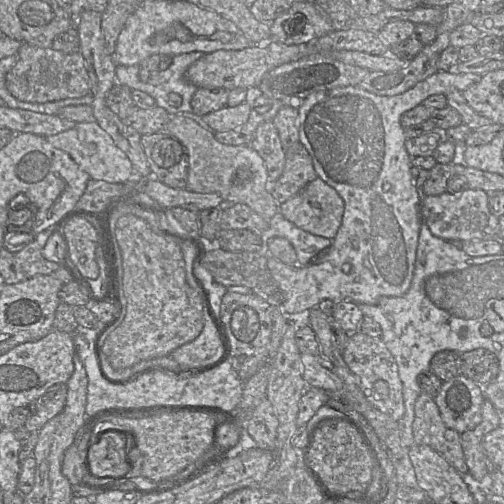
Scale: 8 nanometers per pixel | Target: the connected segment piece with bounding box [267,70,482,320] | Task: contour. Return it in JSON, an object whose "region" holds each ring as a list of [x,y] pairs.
{"region":[[[439,70],[395,96],[378,96],[358,86],[344,86],[312,93],[299,104],[300,142],[310,154],[317,176],[333,187],[343,199],[344,214],[330,247],[311,264],[289,266],[268,256],[269,272],[282,294],[282,309],[289,318],[305,315],[306,320],[309,310],[325,299],[335,304],[343,300],[357,304],[377,304],[383,297],[402,296],[408,291],[413,279],[422,221],[420,199],[411,175],[411,156],[406,150],[407,139],[400,118],[429,96],[446,95],[450,90],[463,92],[479,82],[481,77],[456,70]]]}

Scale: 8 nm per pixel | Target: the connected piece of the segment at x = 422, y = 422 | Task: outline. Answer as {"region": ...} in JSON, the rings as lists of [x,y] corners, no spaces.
{"region":[[[421,391],[415,402],[414,412],[414,442],[436,450],[461,475],[468,473],[460,434],[446,426],[434,399]]]}

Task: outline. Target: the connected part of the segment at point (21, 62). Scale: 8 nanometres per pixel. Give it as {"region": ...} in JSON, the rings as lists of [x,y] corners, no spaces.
{"region":[[[22,43],[17,62],[6,75],[6,88],[21,101],[45,103],[84,97],[90,93],[90,78],[81,52],[66,54],[52,47]]]}

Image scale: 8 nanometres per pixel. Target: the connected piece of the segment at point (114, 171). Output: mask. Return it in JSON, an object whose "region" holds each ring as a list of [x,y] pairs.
{"region":[[[96,121],[76,123],[72,129],[45,138],[55,148],[68,153],[91,179],[125,183],[134,178],[134,168],[128,156],[115,145],[111,136]]]}

